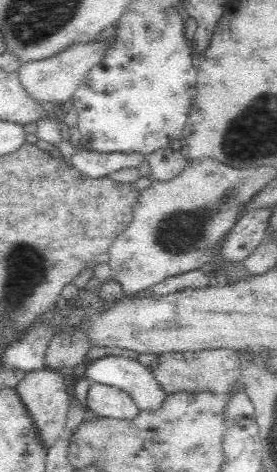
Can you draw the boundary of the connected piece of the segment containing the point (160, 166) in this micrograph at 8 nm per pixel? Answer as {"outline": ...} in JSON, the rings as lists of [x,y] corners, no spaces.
{"outline":[[[171,146],[156,149],[147,154],[146,159],[151,169],[150,178],[157,181],[169,181],[177,177],[187,165],[186,157],[180,150],[173,150]]]}

